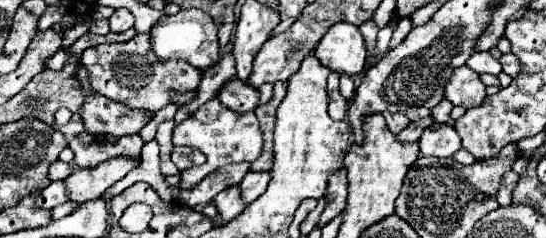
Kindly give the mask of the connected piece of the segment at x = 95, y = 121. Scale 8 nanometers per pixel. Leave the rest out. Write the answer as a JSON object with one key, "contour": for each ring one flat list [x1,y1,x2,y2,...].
{"contour":[[93,94,81,108,83,122,91,134,139,134,141,128,151,120,145,110,129,110,119,102,113,102,101,94]]}

